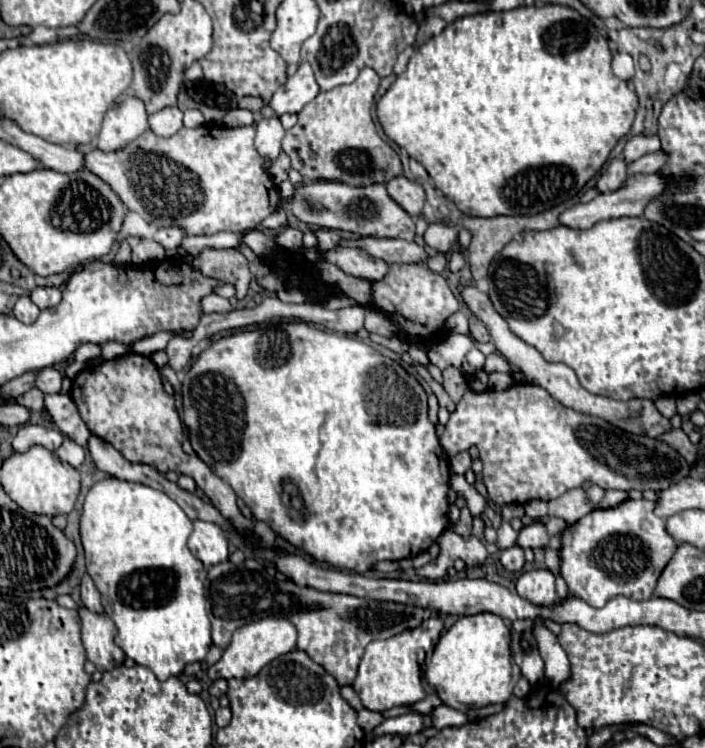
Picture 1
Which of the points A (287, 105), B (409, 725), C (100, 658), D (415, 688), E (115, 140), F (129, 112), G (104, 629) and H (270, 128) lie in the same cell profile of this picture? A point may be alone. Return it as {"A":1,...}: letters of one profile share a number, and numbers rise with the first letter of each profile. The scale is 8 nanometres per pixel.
{"A":1,"B":2,"C":3,"D":4,"E":5,"F":5,"G":3,"H":6}

